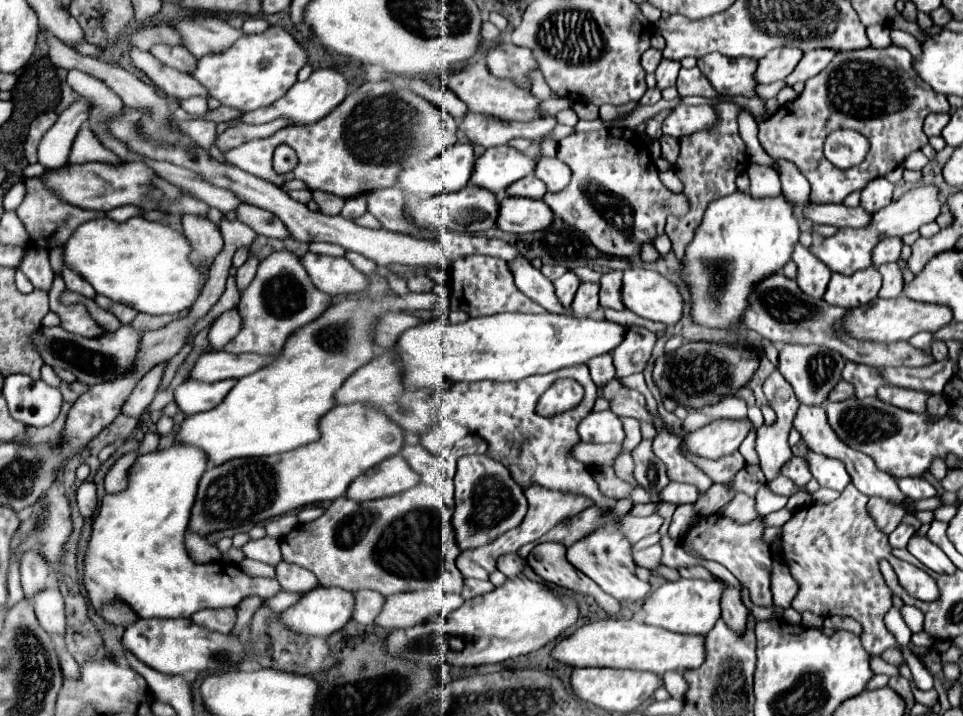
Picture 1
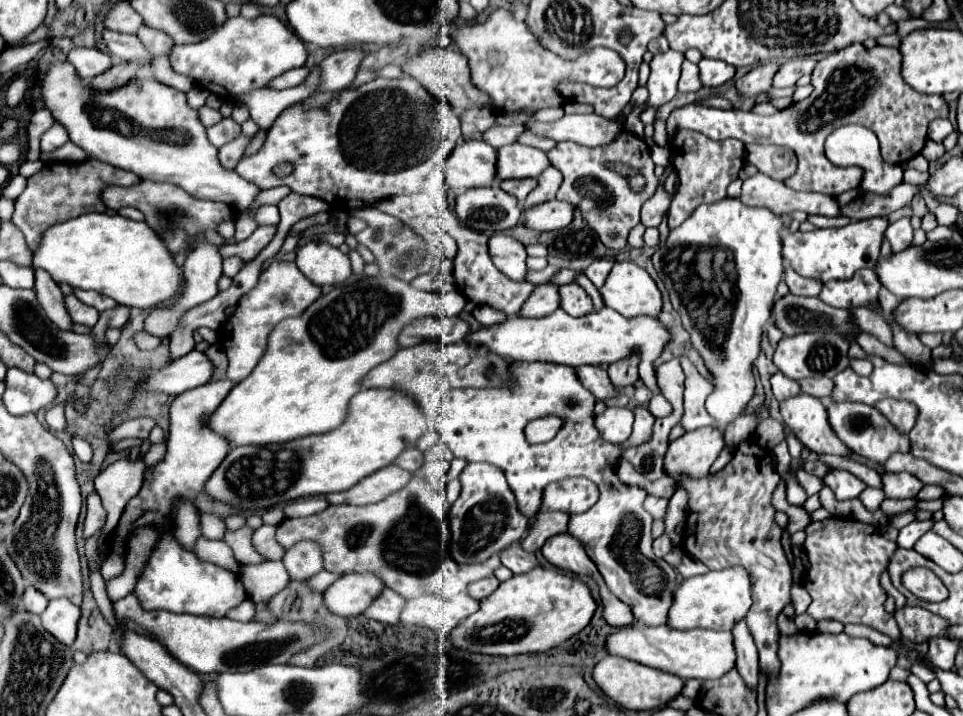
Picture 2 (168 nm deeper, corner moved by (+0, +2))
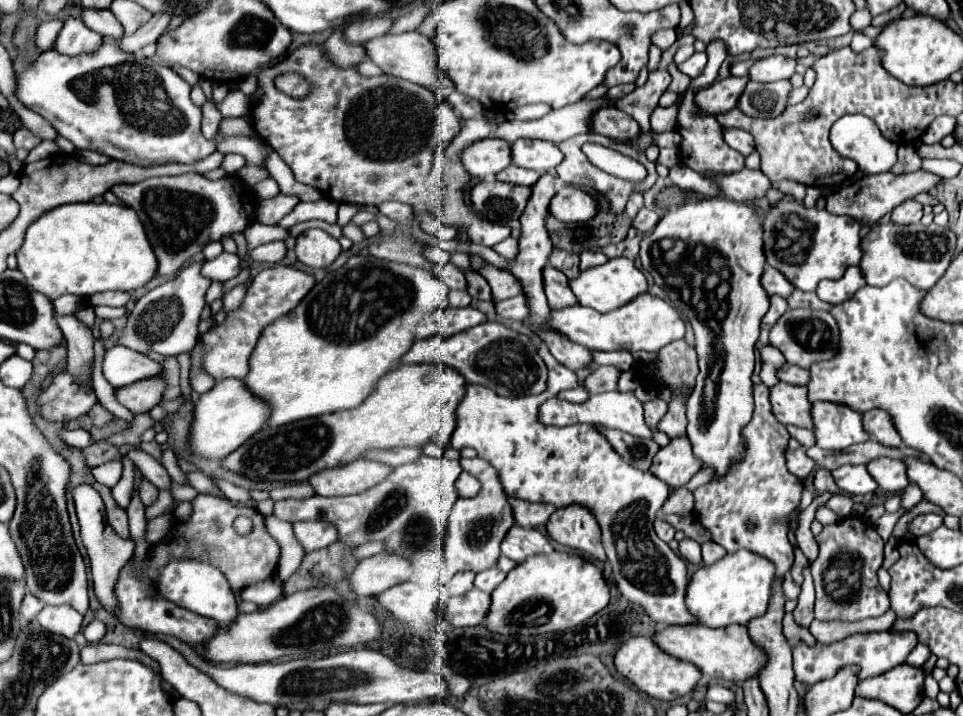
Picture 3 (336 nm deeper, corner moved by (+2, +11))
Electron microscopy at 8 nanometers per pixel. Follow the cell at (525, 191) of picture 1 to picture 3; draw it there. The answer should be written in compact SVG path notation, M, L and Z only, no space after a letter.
M510 165L506 167L504 171L500 171L496 175L498 181L508 181L508 183L514 183L514 185L534 185L540 175L536 171L530 171L530 169L522 169L522 167L516 167L516 165Z

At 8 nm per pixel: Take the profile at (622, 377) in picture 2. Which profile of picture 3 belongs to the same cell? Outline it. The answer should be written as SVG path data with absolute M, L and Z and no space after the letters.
M598 367L596 371L592 371L592 373L586 377L584 389L586 389L590 395L614 391L618 377L620 377L620 371L618 371L616 367Z

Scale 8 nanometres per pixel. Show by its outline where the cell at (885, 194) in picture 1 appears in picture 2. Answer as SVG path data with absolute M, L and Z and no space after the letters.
M840 126L840 128L836 128L826 138L824 148L826 148L826 158L832 160L832 164L841 167L860 166L860 168L864 168L864 178L862 178L862 184L860 184L860 188L864 192L888 194L892 188L896 188L902 182L902 168L892 166L892 164L882 160L876 134L868 132L862 126Z

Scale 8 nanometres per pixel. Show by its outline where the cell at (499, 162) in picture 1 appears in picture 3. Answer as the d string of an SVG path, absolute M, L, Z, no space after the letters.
M518 139L512 145L512 157L514 165L538 173L548 173L556 169L564 159L558 145L540 139Z

